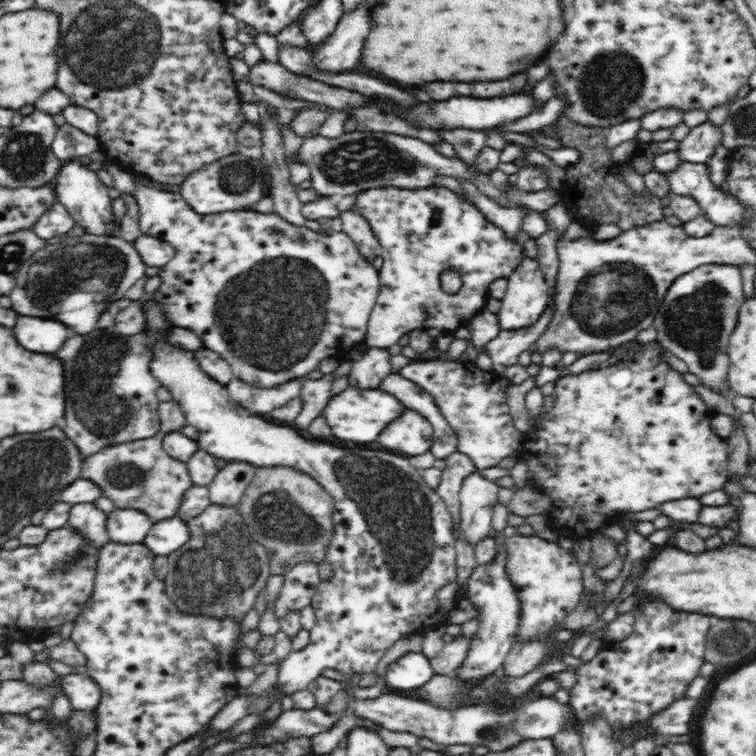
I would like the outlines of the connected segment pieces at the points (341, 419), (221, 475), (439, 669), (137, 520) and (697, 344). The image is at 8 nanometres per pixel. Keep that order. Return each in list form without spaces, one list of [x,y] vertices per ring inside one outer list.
[[[348,386],[339,395],[328,400],[322,414],[331,428],[332,436],[338,436],[342,440],[352,440],[352,442],[374,442],[378,434],[404,412],[404,408],[400,400],[381,388],[364,390]]]
[[[228,462],[223,469],[218,470],[208,486],[211,504],[238,507],[255,472],[255,466],[247,462]]]
[[[460,634],[454,638],[453,641],[445,643],[436,657],[430,659],[433,675],[450,677],[465,659],[473,638],[468,639]]]
[[[115,508],[107,517],[109,541],[122,545],[143,543],[154,523],[145,512],[131,508]]]
[[[703,264],[688,274],[680,274],[668,288],[658,314],[652,322],[656,343],[688,365],[689,372],[700,378],[704,388],[733,396],[729,389],[730,359],[727,353],[738,313],[746,300],[742,291],[740,267],[731,264]]]

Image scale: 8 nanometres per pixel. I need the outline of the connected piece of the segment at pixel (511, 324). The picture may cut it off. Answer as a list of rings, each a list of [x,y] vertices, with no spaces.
[[[524,256],[518,268],[507,280],[507,291],[505,296],[501,298],[501,308],[497,313],[501,330],[518,330],[518,328],[532,326],[534,322],[538,322],[540,314],[548,306],[548,290],[550,285],[545,281],[540,263],[537,259]]]

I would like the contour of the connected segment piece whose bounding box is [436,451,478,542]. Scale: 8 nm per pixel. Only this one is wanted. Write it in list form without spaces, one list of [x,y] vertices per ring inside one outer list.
[[[453,452],[445,458],[446,467],[442,470],[442,480],[438,484],[437,493],[445,502],[447,512],[453,522],[453,533],[455,542],[462,536],[460,516],[460,488],[466,476],[476,472],[478,468],[474,461],[466,453]]]

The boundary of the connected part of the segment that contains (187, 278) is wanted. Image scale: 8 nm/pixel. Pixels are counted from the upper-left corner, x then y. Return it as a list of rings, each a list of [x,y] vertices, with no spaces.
[[[108,164],[104,168],[108,171],[108,174],[112,175],[114,188],[117,188],[121,194],[130,194],[136,198],[140,210],[139,227],[141,233],[154,236],[160,240],[166,240],[174,247],[174,258],[168,264],[164,264],[159,268],[157,275],[160,276],[162,283],[151,298],[155,302],[159,302],[165,318],[174,327],[191,330],[200,338],[202,345],[206,349],[218,353],[226,360],[232,367],[235,377],[252,386],[274,388],[274,386],[284,384],[284,382],[294,380],[294,378],[311,377],[311,375],[314,375],[314,370],[318,368],[320,360],[326,360],[326,358],[336,358],[340,362],[348,360],[348,353],[356,346],[364,343],[370,312],[372,312],[372,308],[376,304],[380,290],[379,271],[376,271],[374,266],[358,252],[356,244],[343,230],[340,232],[329,231],[329,235],[326,235],[305,227],[296,227],[277,213],[264,215],[244,209],[220,212],[218,215],[200,215],[188,207],[188,203],[184,201],[179,192],[172,193],[162,189],[146,187],[146,185],[138,185],[138,183],[134,182],[133,174],[120,169],[117,165]]]

